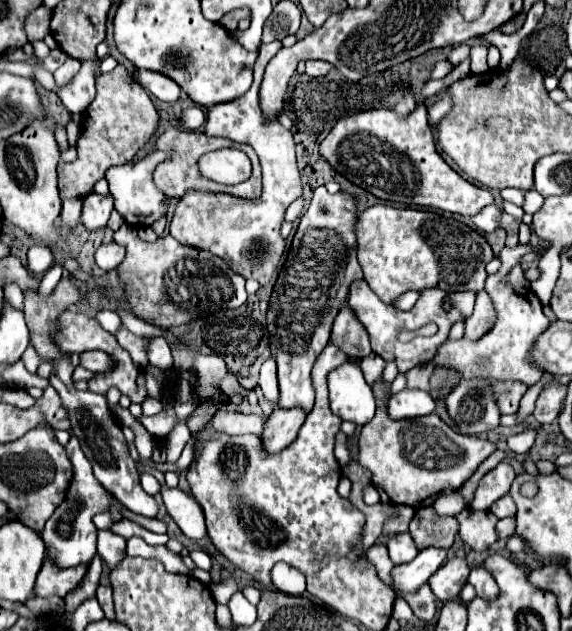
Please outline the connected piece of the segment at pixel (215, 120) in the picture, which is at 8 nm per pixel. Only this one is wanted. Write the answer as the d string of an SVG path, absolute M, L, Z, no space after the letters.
M281 41L261 45L251 89L239 99L209 107L205 123L207 135L227 137L237 143L247 143L255 149L263 167L263 195L259 200L250 201L226 193L187 191L187 195L179 199L169 225L170 235L182 245L205 249L215 253L217 257L223 257L231 265L231 269L237 269L245 279L257 279L261 285L271 279L285 251L285 241L279 235L283 215L287 207L301 195L301 177L295 163L293 135L279 121L267 121L259 105L259 85L265 65L279 49Z

